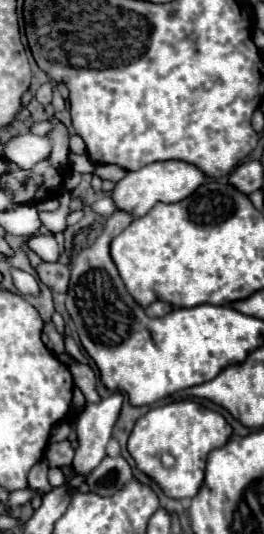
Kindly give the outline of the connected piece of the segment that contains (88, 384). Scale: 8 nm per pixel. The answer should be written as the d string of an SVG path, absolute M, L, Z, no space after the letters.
M68 352L58 354L58 360L70 368L72 378L74 378L74 384L82 390L84 398L86 398L88 402L98 402L100 396L98 396L98 392L94 390L94 386L96 386L96 382L94 382L94 372L92 372L86 364L78 362L78 360L76 360L72 354L68 354Z

